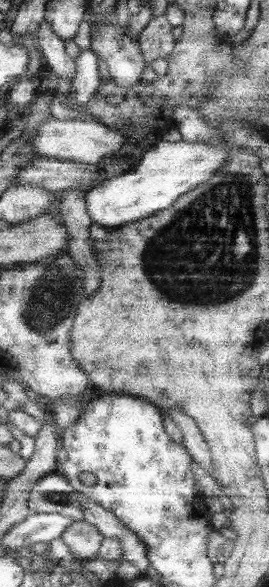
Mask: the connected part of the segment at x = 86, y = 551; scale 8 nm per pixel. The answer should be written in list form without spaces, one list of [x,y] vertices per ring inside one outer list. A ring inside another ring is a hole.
[[[85,519],[73,522],[62,539],[72,548],[73,555],[79,559],[98,560],[98,553],[107,537]]]

